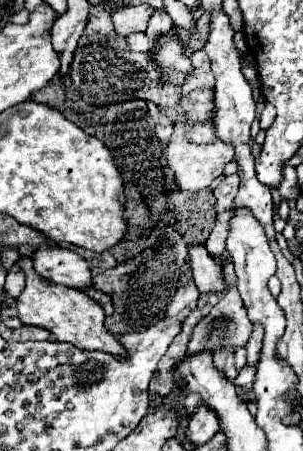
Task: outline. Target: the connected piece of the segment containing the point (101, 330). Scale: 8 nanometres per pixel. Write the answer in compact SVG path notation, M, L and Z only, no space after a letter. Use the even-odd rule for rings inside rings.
M21 258L19 264L27 276L27 284L21 296L17 298L17 310L23 324L45 328L53 332L59 342L69 342L81 350L89 350L89 352L97 350L97 352L107 352L107 354L123 356L123 358L127 356L123 344L111 332L105 330L103 310L95 300L91 300L87 294L79 294L79 290L75 288L69 288L69 286L63 288L43 280L41 276L37 276L33 262L29 258Z

